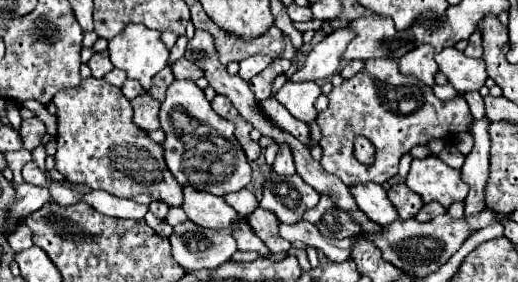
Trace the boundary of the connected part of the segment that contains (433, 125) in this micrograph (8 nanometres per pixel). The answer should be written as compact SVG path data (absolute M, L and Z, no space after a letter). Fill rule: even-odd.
M371 59L363 71L353 79L343 81L329 93L329 107L317 115L317 123L323 131L319 145L323 147L321 167L337 175L345 185L353 183L385 183L397 175L399 159L415 145L425 145L431 137L445 143L455 141L461 133L469 131L473 115L463 95L441 101L433 95L431 87L423 85L415 77L399 73L393 59ZM355 137L367 137L375 147L373 165L363 165L355 157Z

